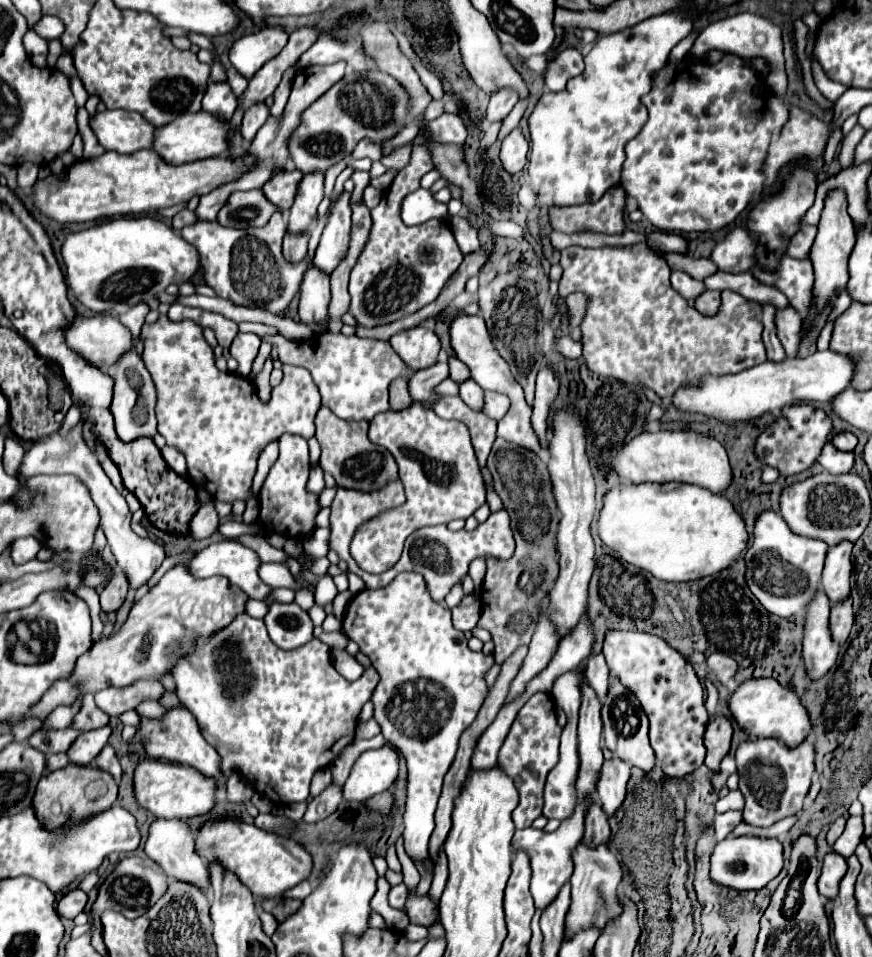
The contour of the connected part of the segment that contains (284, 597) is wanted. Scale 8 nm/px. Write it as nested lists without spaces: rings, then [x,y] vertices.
[[[275,588],[273,590],[273,596],[269,596],[269,604],[271,604],[271,600],[273,602],[293,602],[293,598],[295,598],[295,592],[293,590],[289,590],[289,588]]]

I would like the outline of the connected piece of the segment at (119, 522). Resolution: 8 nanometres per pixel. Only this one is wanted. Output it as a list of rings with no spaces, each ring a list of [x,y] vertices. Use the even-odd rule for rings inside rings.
[[[81,418],[79,424],[73,426],[65,436],[55,432],[53,436],[47,436],[45,440],[39,440],[37,444],[33,444],[21,460],[19,476],[29,478],[29,476],[37,476],[37,474],[73,474],[75,478],[79,478],[87,486],[93,502],[99,508],[101,528],[105,532],[109,548],[117,560],[117,566],[125,572],[131,588],[141,588],[165,560],[165,548],[159,542],[155,542],[151,538],[141,538],[131,530],[131,526],[129,526],[131,510],[129,510],[125,498],[121,496],[121,492],[111,484],[109,476],[103,472],[95,454],[85,444],[83,422],[85,420]]]

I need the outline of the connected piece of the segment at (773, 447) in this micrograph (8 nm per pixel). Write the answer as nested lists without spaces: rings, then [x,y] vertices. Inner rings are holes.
[[[799,404],[797,408],[781,410],[777,422],[759,436],[755,452],[763,464],[777,468],[783,476],[799,474],[817,460],[821,448],[827,442],[829,432],[831,432],[831,418],[823,410],[817,410],[811,404]]]

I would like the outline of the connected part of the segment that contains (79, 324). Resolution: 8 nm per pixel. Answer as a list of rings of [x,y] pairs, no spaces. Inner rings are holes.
[[[95,314],[91,318],[79,318],[67,326],[65,342],[71,350],[83,356],[97,368],[107,368],[117,362],[117,356],[131,344],[129,330],[111,314]]]

